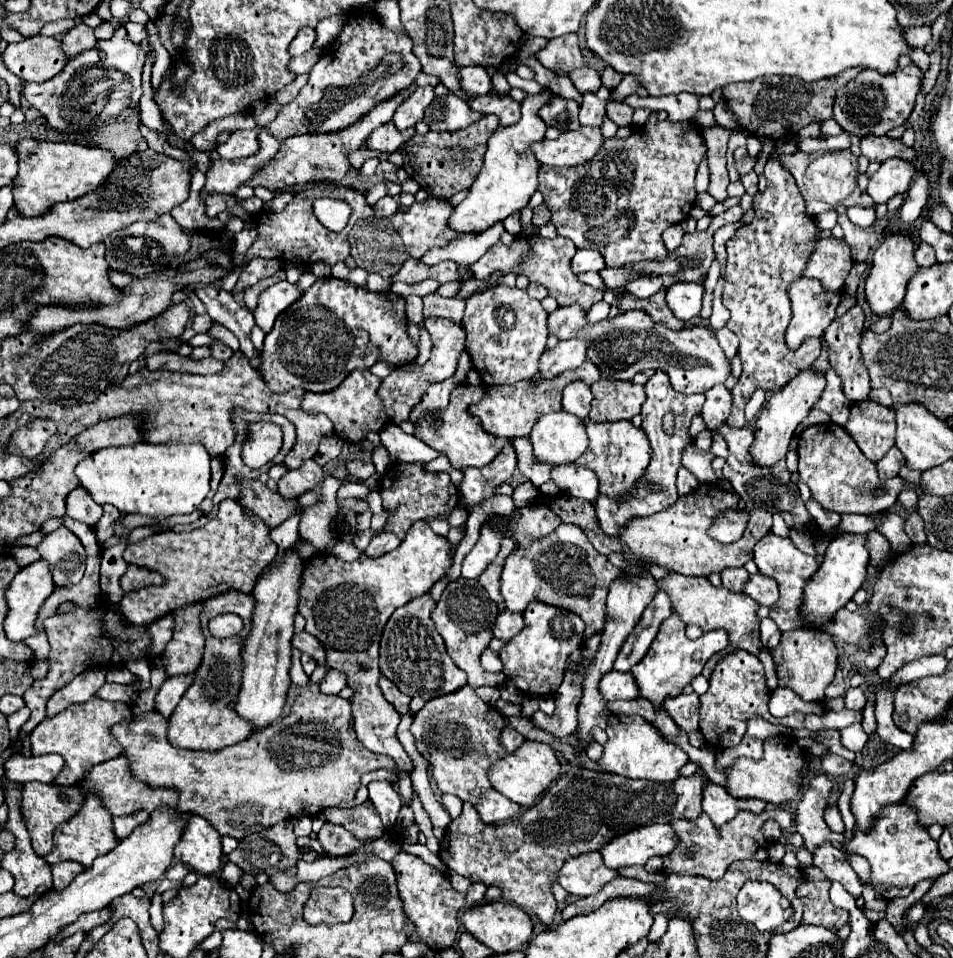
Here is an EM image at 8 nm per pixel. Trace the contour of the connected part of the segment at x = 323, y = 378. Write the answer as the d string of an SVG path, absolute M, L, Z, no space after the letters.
M326 277L316 279L316 283L304 291L304 295L292 303L280 317L276 319L272 331L264 339L260 371L266 385L276 391L288 391L292 387L302 387L306 391L324 393L336 389L348 373L356 369L368 369L378 361L388 361L392 365L412 363L418 355L410 337L406 335L406 307L404 297L396 293L372 293L366 287L356 287L348 281Z

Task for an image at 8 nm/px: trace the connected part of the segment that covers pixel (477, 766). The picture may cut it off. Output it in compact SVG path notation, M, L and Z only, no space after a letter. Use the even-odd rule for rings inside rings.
M464 685L456 693L448 693L444 697L434 697L426 701L426 705L416 713L414 723L410 727L418 751L430 761L430 769L442 793L452 793L462 801L470 801L476 811L480 813L484 823L504 821L520 813L520 805L508 801L500 795L488 781L488 769L504 757L504 751L498 745L500 731L504 727L504 717L490 705L484 705L480 697L476 697L474 689ZM452 731L450 743L434 745L432 741L426 743L426 733L442 733Z

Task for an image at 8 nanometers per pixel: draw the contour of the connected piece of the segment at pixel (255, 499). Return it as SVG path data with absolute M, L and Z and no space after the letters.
M240 477L240 485L240 505L252 509L268 527L274 529L296 513L298 499L284 499L278 493L270 491L264 483L248 481L244 477Z

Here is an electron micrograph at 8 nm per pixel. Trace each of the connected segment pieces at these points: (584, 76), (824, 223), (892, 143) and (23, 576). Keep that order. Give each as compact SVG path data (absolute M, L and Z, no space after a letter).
M584 67L584 69L576 69L570 73L570 79L572 83L576 85L576 89L580 93L596 93L602 85L602 79L600 79L600 73L592 67Z
M824 211L816 217L816 223L820 225L820 229L832 229L838 223L838 213L836 211Z
M868 135L860 139L860 153L868 157L868 161L886 161L890 157L900 157L900 159L914 159L914 149L906 147L900 139L890 139L890 137L876 137Z
M36 561L20 569L6 591L8 615L4 631L10 641L22 641L36 633L34 621L52 591L52 573L48 573L48 565L44 565L44 561Z

